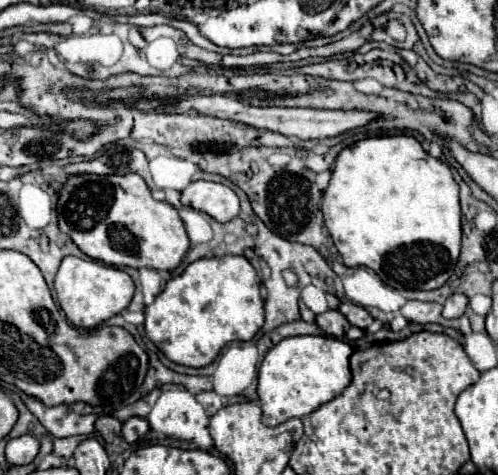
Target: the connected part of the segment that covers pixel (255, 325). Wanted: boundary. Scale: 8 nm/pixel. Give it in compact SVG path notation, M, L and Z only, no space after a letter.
M246 256L200 258L186 270L170 278L156 300L144 310L146 336L166 354L168 360L182 366L208 366L224 344L252 340L264 324L264 300L260 296L260 278Z

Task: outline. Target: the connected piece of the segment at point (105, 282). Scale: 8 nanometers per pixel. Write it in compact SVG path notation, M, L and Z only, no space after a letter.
M66 256L54 278L54 290L60 308L76 328L94 328L100 322L120 314L130 304L134 294L134 282L120 268L102 264L98 260Z

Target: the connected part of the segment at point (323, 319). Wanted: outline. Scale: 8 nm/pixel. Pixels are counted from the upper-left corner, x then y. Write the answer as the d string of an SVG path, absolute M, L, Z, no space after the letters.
M328 310L324 314L318 314L316 316L316 324L328 334L328 336L334 336L334 338L342 338L346 334L346 328L350 326L348 320L338 312L338 310Z

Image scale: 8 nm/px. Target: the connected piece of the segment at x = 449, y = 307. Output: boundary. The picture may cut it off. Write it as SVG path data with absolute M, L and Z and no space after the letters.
M452 294L444 304L444 318L460 318L468 308L468 298L464 294Z

